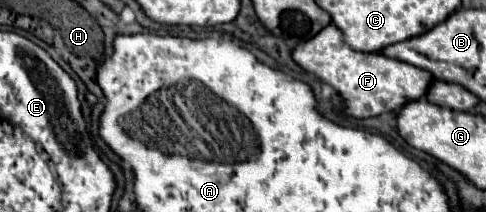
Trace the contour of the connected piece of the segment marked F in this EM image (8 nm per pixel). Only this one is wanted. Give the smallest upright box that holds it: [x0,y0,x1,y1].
[293,24,433,118]

